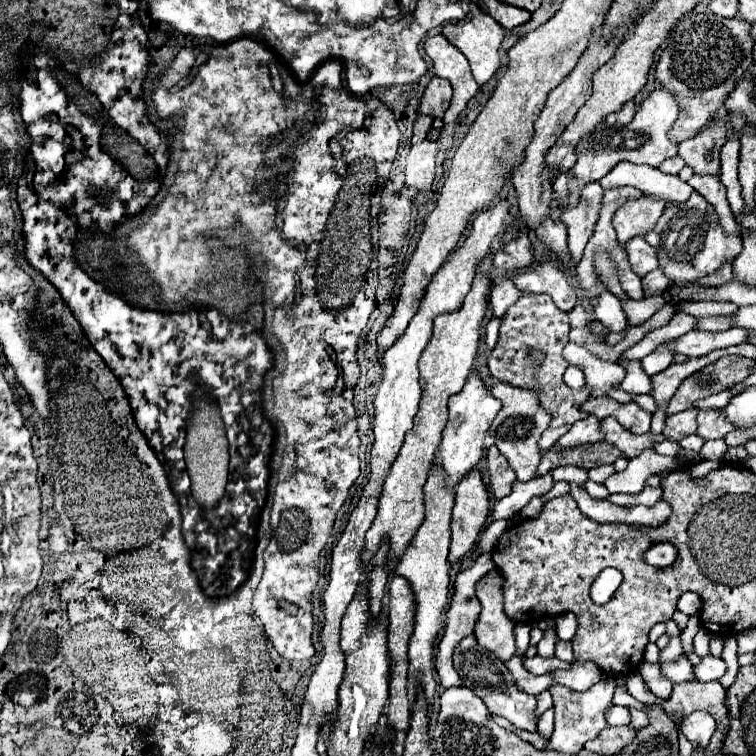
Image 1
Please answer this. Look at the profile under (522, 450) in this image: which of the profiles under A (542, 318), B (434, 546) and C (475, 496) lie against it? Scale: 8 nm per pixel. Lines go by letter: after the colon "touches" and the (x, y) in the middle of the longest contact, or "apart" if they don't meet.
A: touches (540, 403)
B: apart
C: apart

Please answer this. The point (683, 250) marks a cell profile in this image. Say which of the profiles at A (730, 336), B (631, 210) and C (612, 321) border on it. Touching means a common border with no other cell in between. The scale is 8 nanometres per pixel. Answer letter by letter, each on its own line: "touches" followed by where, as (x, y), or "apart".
A: apart
B: touches (657, 221)
C: apart

